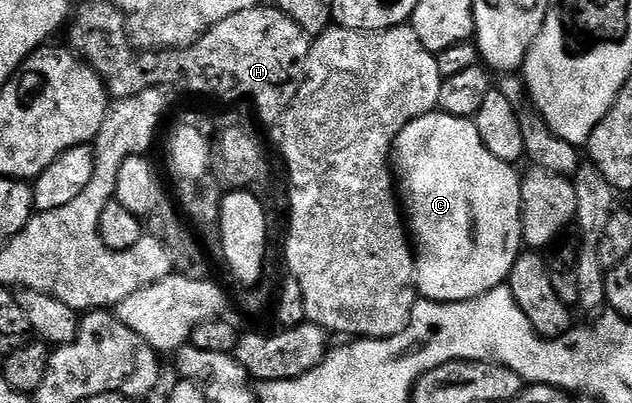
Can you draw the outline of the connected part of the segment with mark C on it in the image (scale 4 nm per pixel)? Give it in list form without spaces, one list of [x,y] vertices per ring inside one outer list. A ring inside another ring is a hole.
[[[436,111],[418,117],[401,131],[395,140],[393,169],[405,198],[409,233],[417,246],[418,292],[429,301],[472,301],[500,288],[525,249],[523,183],[520,174],[515,174],[516,166],[497,159],[485,147],[474,120]]]

